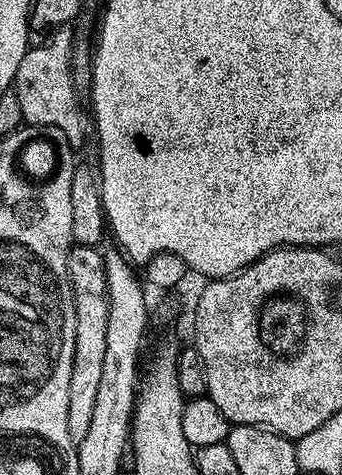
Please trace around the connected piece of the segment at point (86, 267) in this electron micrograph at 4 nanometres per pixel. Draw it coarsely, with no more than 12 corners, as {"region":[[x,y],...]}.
{"region":[[75,244],[69,438],[89,431],[105,363],[109,290],[99,248]]}

